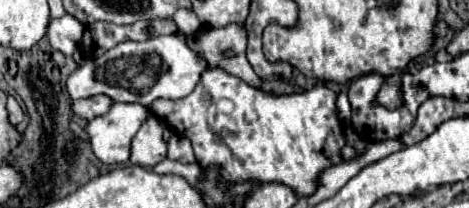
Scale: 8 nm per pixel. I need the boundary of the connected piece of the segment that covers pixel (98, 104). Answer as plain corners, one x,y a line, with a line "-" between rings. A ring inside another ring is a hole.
95,95
95,97
73,101
73,113
77,117
83,117
83,119
91,121
93,117
103,115
105,111
109,111
111,105
113,105
113,101
107,95

